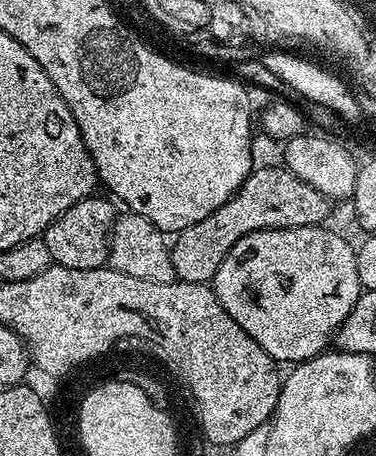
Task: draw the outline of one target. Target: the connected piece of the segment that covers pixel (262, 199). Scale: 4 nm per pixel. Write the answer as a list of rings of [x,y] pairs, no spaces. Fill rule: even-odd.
[[[256,165],[241,184],[239,192],[221,204],[217,212],[205,216],[205,220],[197,220],[197,224],[174,235],[175,242],[173,238],[169,249],[175,277],[181,282],[210,283],[217,268],[221,268],[221,260],[225,260],[229,248],[233,248],[241,236],[249,236],[249,232],[254,230],[318,226],[328,221],[326,218],[331,206],[332,203],[324,194],[309,188],[309,184],[305,184],[305,180],[297,177],[286,165]]]

